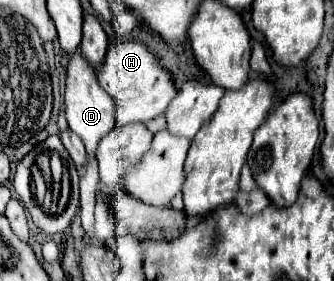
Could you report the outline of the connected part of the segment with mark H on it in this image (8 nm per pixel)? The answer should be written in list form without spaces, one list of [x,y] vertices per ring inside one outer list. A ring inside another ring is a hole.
[[[132,37],[110,47],[102,67],[98,67],[98,83],[116,103],[116,127],[126,123],[148,123],[154,117],[164,115],[166,107],[178,95],[174,77],[166,67],[160,65],[160,57],[154,55],[144,41]]]

